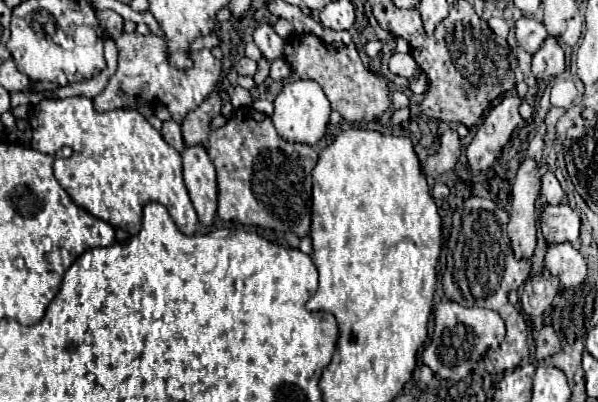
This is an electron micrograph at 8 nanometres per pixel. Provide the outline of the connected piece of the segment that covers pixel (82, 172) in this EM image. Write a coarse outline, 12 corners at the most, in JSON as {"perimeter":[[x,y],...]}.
{"perimeter":[[40,100],[34,150],[80,208],[138,234],[160,202],[198,216],[182,158],[138,110]]}

